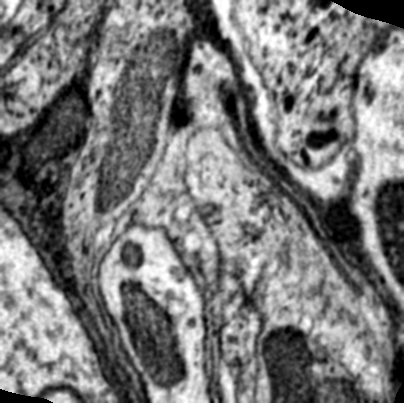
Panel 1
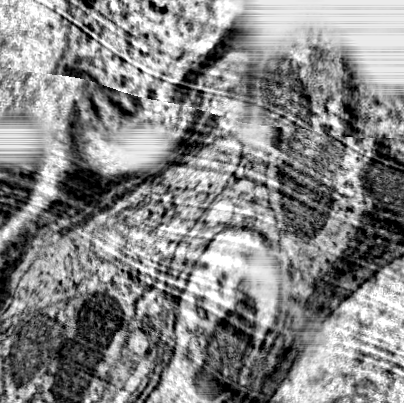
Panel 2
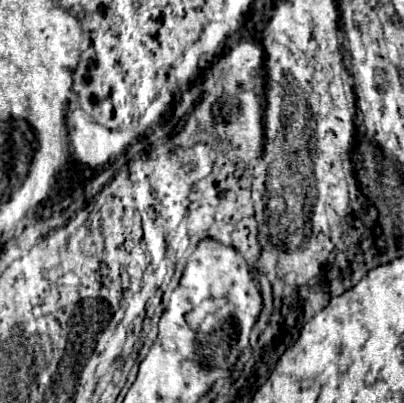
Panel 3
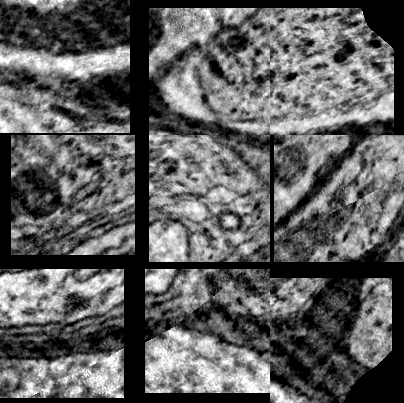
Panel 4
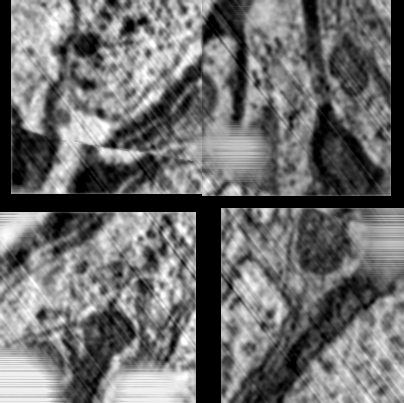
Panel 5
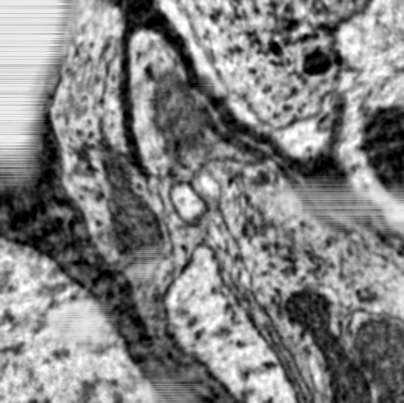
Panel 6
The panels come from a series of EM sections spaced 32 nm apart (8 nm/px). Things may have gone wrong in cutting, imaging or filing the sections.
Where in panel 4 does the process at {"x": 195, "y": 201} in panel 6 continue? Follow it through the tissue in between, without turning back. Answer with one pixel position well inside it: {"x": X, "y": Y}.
{"x": 228, "y": 221}

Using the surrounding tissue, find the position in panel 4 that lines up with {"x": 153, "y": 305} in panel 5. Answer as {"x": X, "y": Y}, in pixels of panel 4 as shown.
{"x": 93, "y": 201}

